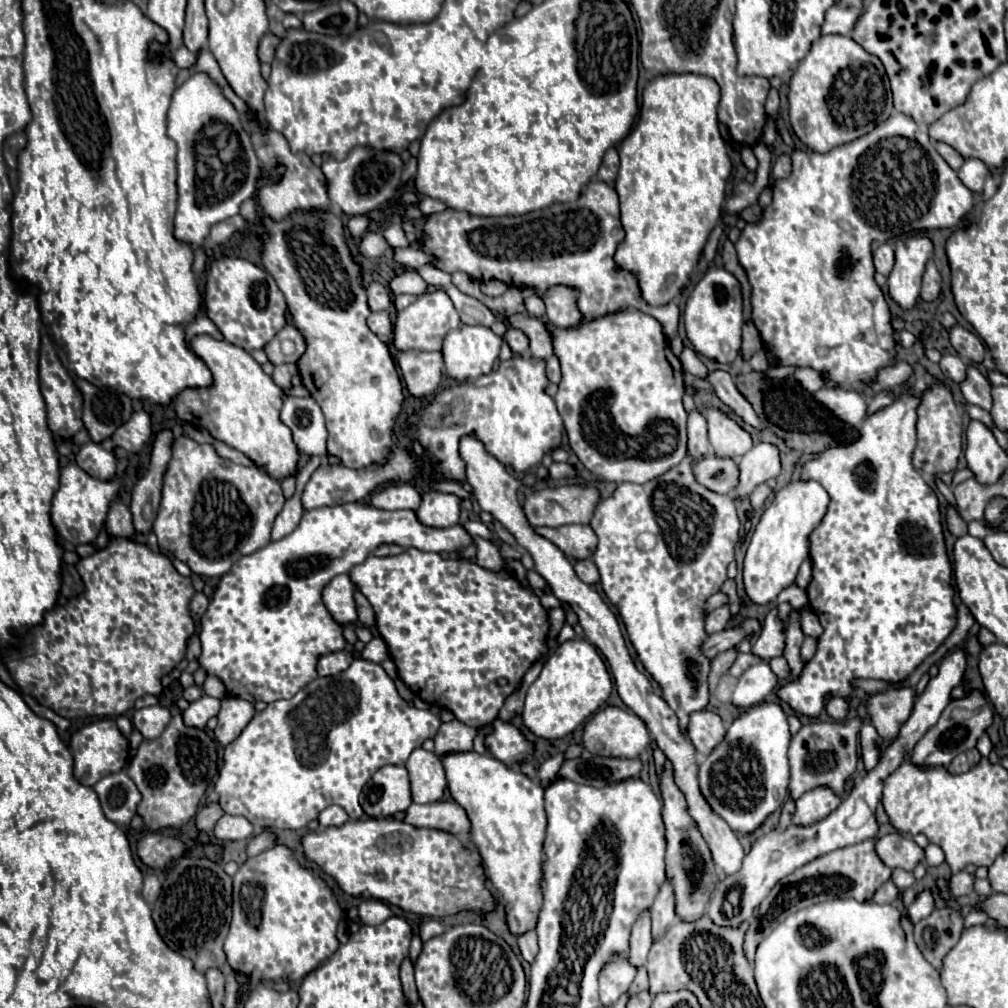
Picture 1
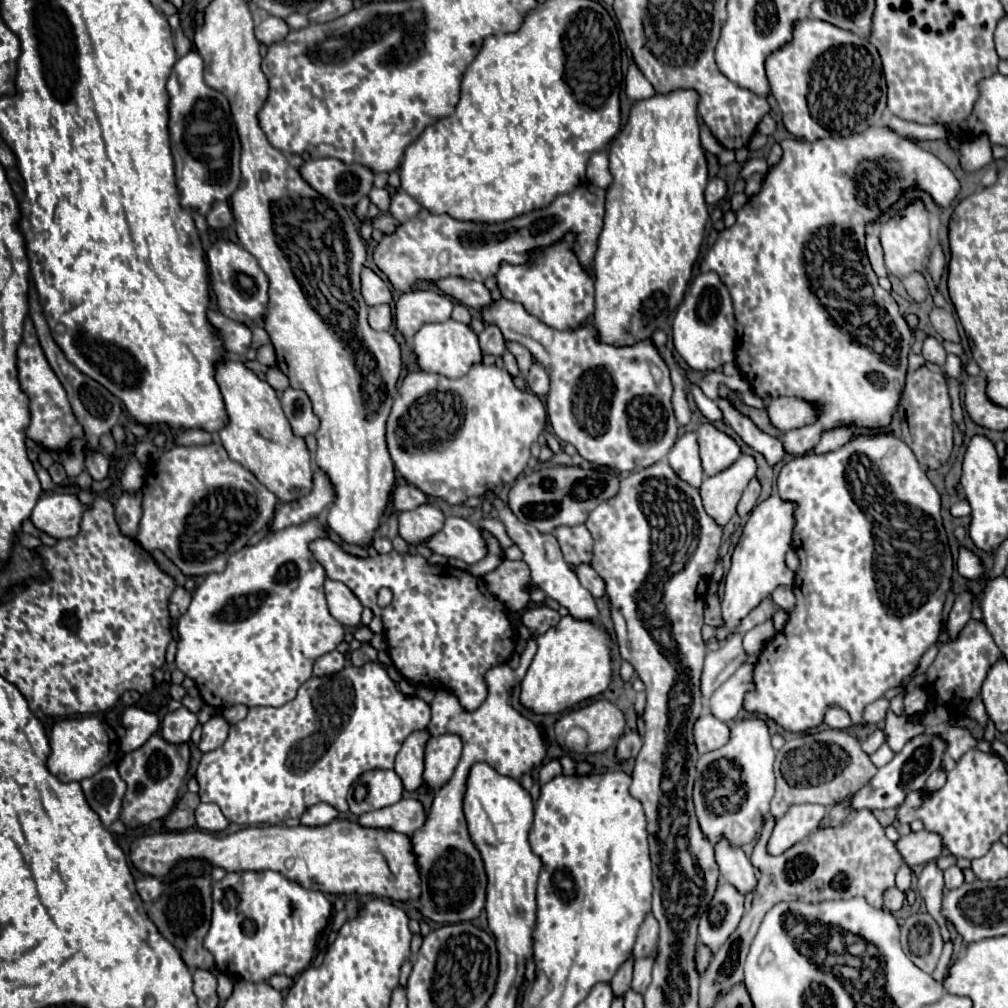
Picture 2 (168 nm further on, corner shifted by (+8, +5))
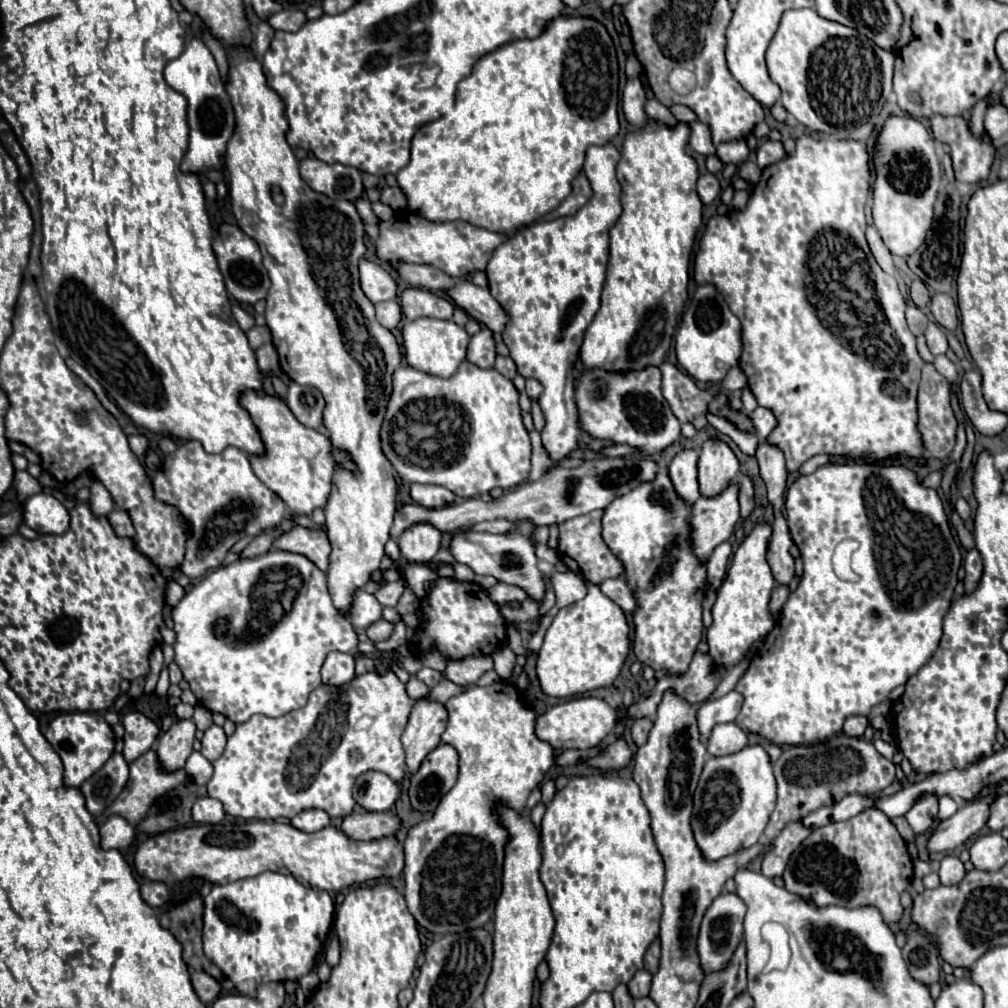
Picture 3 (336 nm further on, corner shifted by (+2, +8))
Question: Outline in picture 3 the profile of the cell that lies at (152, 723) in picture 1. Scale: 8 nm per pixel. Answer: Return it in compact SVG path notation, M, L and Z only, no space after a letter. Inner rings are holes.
M130 712L124 716L124 758L132 762L146 750L150 750L160 734L158 724L154 724L150 718L146 718L142 712Z

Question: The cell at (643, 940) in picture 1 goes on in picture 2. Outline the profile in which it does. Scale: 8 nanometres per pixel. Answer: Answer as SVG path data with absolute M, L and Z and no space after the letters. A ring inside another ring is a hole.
M628 959L628 961L618 969L618 973L614 975L614 979L610 981L610 987L612 987L614 997L624 997L624 993L630 989L630 981L632 981L632 961L634 961L634 959Z

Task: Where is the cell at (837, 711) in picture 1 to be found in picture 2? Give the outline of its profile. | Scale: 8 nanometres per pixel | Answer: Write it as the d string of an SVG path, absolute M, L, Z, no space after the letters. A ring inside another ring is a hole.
M832 707L826 711L826 717L824 717L824 723L830 727L830 729L848 729L852 727L852 719L850 715L844 711L844 709L838 709L838 707Z

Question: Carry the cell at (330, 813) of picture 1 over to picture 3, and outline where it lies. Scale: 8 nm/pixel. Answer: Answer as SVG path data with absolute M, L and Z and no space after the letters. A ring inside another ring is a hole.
M312 808L312 810L300 812L296 818L292 818L292 824L302 832L316 832L330 824L330 816L320 808Z

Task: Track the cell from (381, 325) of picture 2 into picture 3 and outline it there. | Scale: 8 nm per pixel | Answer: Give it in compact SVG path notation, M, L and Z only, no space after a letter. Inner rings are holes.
M390 300L390 302L378 302L376 304L376 320L388 328L388 330L394 330L400 320L402 320L402 312L400 312L400 306L396 300Z

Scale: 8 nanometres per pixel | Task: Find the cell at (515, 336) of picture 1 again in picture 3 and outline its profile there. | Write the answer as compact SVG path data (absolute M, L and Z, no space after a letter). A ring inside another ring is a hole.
M482 326L482 330L470 338L466 360L474 362L476 366L482 366L482 368L492 368L494 358L496 358L494 334L492 334L490 328Z

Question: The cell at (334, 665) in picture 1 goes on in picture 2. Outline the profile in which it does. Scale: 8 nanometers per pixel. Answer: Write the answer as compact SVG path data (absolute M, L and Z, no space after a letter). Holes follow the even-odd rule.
M330 651L326 655L322 655L316 663L314 663L314 675L316 677L324 677L324 675L332 675L338 673L340 669L344 669L346 659L340 651Z

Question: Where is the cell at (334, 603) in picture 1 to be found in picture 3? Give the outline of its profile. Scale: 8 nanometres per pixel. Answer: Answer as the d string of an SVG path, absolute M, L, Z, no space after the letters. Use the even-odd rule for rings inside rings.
M360 588L354 592L352 604L344 612L344 616L350 620L350 624L354 628L368 628L372 622L382 618L382 606L378 604L378 600L372 594L368 594L364 588Z

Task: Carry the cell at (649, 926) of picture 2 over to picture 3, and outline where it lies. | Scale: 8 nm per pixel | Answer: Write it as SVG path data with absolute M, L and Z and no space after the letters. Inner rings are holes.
M656 938L648 946L648 950L644 954L644 966L646 966L646 970L650 970L654 974L658 970L658 960L660 960L660 938Z

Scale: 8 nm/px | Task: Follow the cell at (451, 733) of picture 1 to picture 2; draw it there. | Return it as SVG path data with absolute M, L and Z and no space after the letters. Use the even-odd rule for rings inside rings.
M440 735L432 737L426 743L426 759L424 759L424 787L432 793L442 789L446 781L454 775L454 769L460 761L462 741L456 735Z

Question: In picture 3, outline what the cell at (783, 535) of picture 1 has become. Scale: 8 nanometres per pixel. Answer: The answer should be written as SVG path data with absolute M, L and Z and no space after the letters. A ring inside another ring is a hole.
M762 522L756 524L754 530L744 538L744 542L738 546L732 558L726 580L718 590L716 604L712 606L714 622L706 634L708 652L716 662L724 666L734 666L736 662L740 662L746 656L746 652L752 648L752 644L774 628L774 618L768 612L768 600L774 588L774 576L766 560L770 536L772 536L772 526L768 522Z

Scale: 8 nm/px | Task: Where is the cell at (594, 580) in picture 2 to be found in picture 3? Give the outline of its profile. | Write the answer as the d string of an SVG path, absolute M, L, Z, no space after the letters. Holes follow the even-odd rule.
M608 578L602 584L598 584L598 588L602 590L602 594L606 594L610 600L614 600L626 614L630 614L634 610L634 606L636 606L634 594L622 578Z

